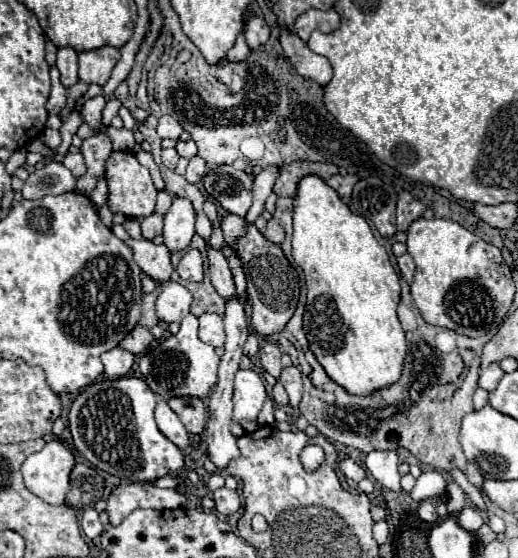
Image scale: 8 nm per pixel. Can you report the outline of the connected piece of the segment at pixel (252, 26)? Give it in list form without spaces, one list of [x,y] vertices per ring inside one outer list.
[[[254,17],[248,21],[246,29],[244,29],[244,37],[246,37],[246,43],[250,49],[256,49],[260,45],[264,45],[270,37],[270,27],[266,25],[264,19],[260,17]]]

